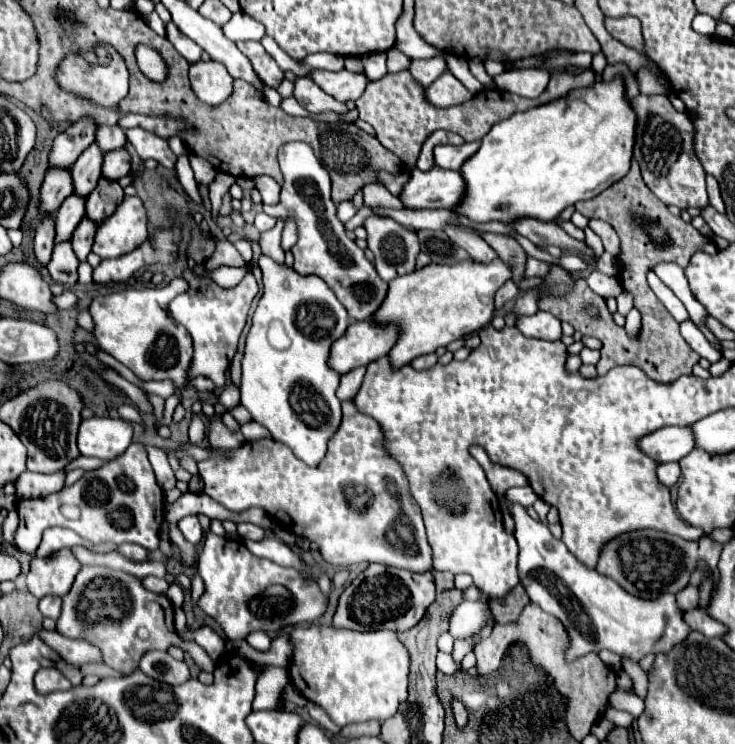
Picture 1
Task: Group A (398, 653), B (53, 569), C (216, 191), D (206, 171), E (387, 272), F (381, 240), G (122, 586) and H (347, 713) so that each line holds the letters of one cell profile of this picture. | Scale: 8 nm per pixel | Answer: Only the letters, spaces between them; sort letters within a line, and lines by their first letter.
A H
B
C
D
E F
G

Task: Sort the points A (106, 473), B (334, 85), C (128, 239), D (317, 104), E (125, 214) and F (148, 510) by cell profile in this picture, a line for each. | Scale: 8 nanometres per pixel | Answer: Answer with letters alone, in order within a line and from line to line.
A F
B
C E
D

